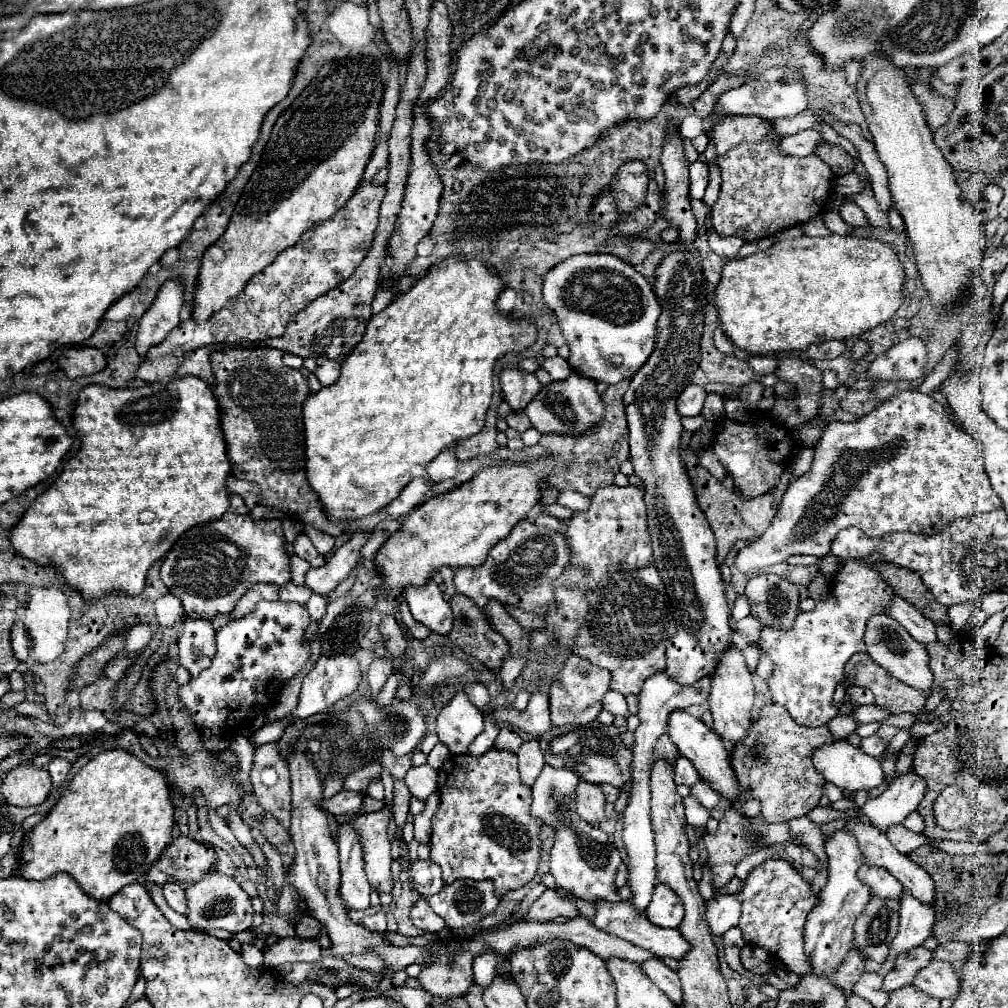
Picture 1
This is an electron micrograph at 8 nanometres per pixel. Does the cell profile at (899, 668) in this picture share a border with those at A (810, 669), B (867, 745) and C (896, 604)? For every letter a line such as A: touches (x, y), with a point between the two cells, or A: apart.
A: touches (865, 628)
B: apart
C: touches (904, 628)

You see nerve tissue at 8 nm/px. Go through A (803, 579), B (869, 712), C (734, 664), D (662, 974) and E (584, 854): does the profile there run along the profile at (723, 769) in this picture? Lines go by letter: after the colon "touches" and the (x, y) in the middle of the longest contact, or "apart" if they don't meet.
A: apart
B: apart
C: touches (716, 734)
D: apart
E: apart

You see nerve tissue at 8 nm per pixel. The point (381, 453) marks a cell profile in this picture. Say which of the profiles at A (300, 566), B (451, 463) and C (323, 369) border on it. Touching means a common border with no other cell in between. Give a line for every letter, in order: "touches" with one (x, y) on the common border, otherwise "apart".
A: apart
B: touches (434, 458)
C: touches (338, 377)

